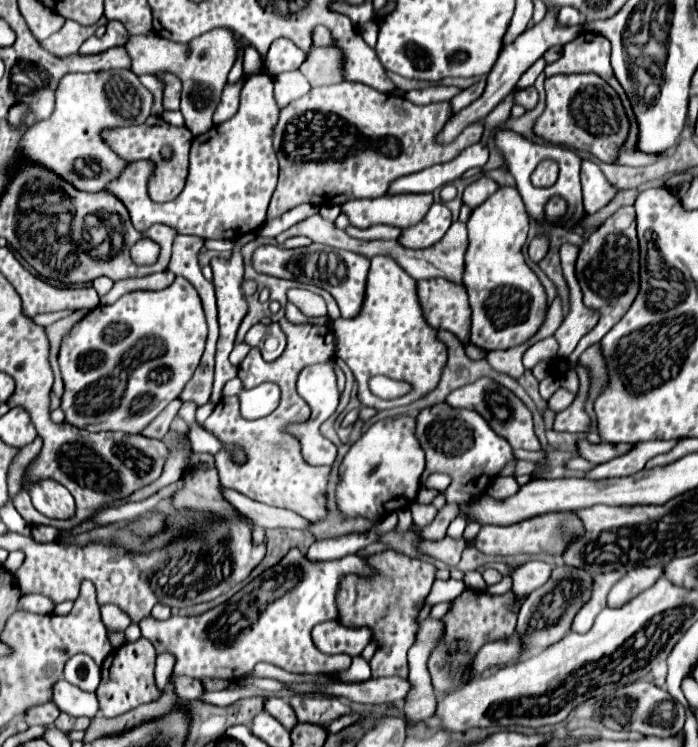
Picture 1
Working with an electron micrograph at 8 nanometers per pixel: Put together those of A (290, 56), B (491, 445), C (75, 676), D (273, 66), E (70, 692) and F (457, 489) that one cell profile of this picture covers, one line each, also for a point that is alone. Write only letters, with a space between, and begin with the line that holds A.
A D
B F
C
E

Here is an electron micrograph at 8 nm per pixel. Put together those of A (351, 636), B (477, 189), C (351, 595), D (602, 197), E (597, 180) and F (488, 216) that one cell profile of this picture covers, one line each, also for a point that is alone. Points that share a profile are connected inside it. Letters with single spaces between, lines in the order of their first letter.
A
B
C
D E
F

